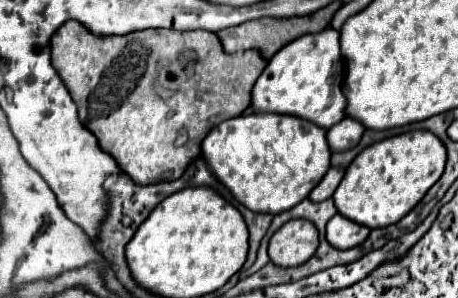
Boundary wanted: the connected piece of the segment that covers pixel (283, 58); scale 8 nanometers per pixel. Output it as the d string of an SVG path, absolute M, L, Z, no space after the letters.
M324 29L320 33L294 39L280 49L252 89L252 109L256 113L278 113L306 119L322 129L330 129L344 119L346 99L342 95L344 61L338 45L338 31Z

